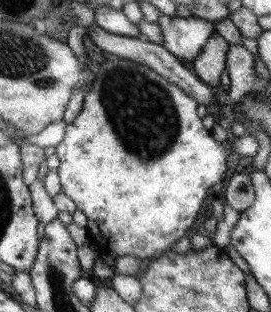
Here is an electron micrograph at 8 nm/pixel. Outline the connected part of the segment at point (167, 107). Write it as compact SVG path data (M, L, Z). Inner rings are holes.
M106 54L106 60L93 66L92 71L94 80L90 83L86 96L83 98L82 108L78 116L67 124L62 141L55 147L55 154L59 159L56 173L59 178L60 189L66 197L74 202L76 210L86 215L86 219L88 219L85 227L87 237L99 248L99 252L110 253L116 258L122 257L122 255L134 255L140 261L142 259L154 260L156 257L170 252L174 243L187 233L190 225L194 223L200 207L202 207L206 193L214 184L223 181L227 149L220 141L213 139L211 131L202 126L202 121L196 114L197 104L195 100L150 69L132 63L132 61Z

